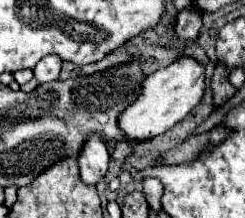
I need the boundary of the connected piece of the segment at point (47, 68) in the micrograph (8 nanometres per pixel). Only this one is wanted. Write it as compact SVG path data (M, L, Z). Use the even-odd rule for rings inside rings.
M48 54L48 58L42 58L36 68L34 68L34 78L42 84L42 82L52 82L58 80L60 74L60 64L62 60L56 58L56 54Z

